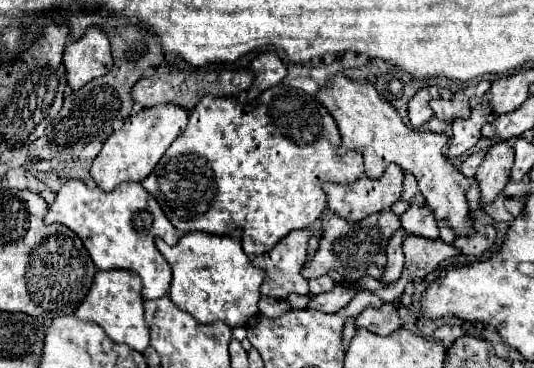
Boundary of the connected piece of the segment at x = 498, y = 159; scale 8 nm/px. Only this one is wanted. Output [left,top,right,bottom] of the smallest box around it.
[477,141,513,203]

